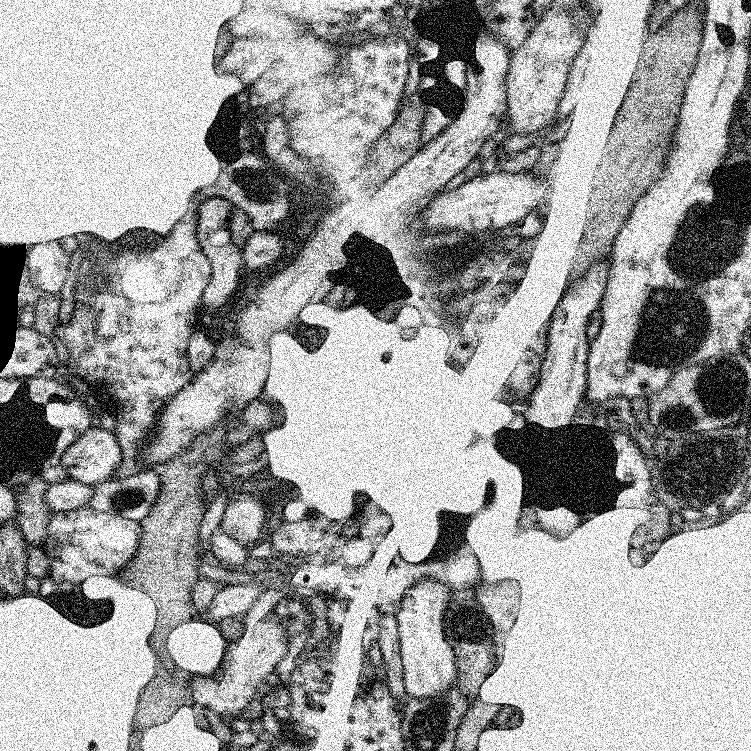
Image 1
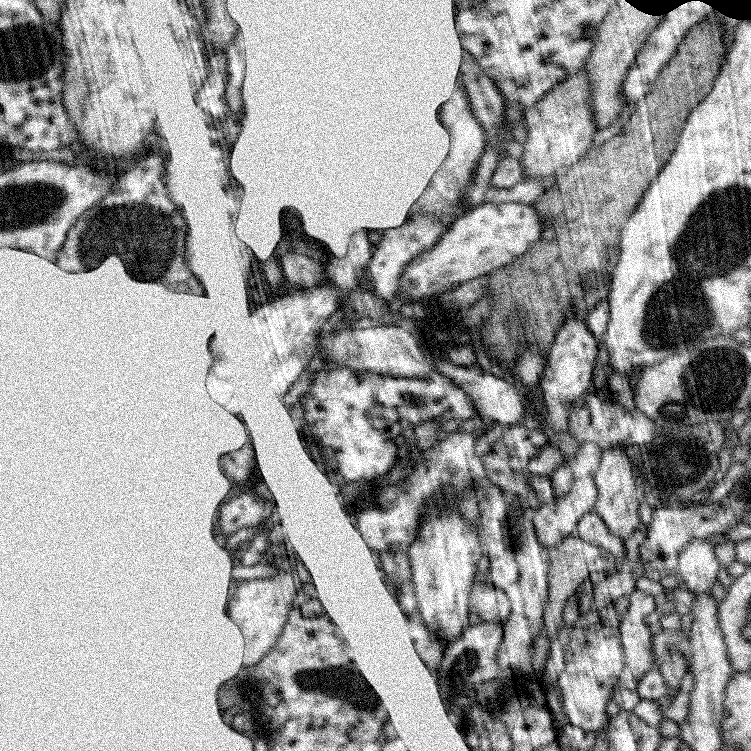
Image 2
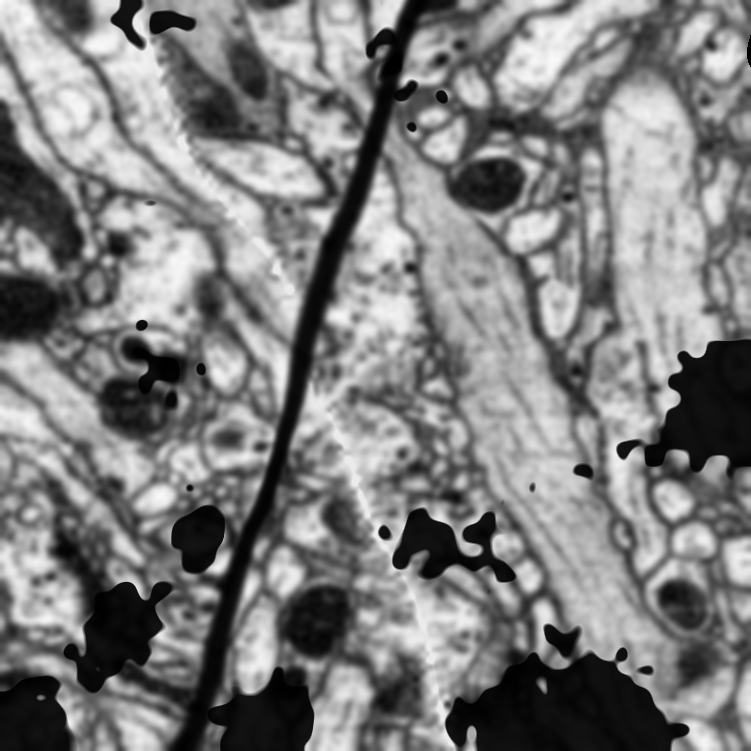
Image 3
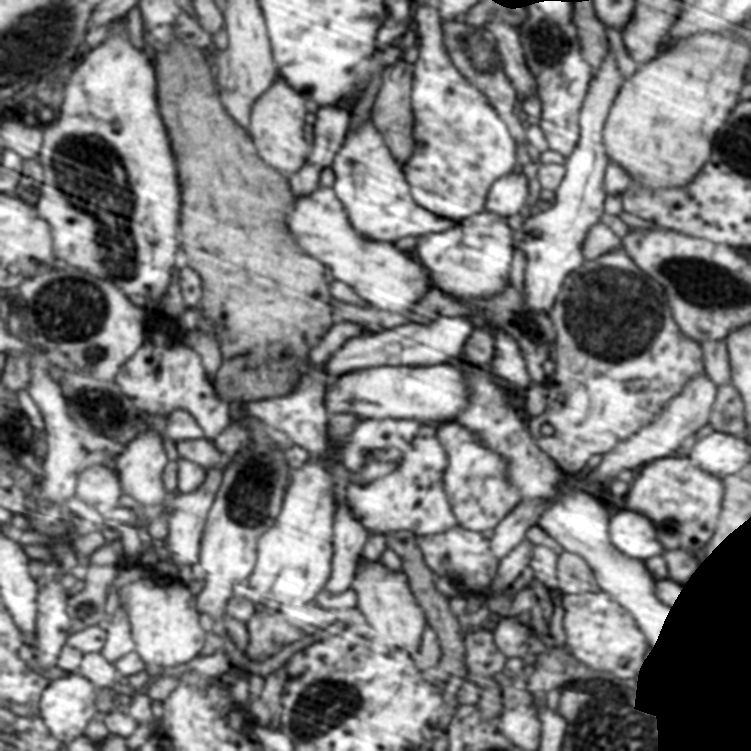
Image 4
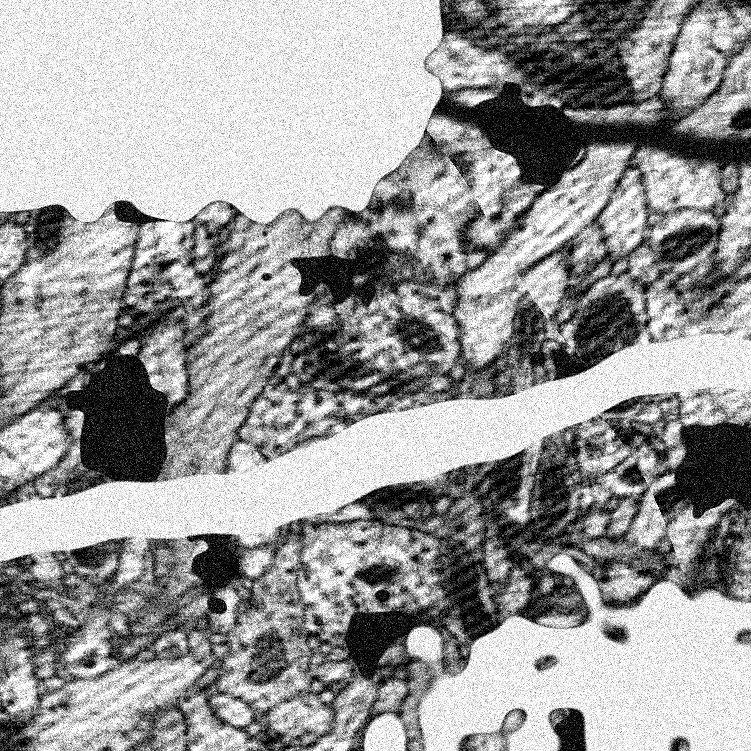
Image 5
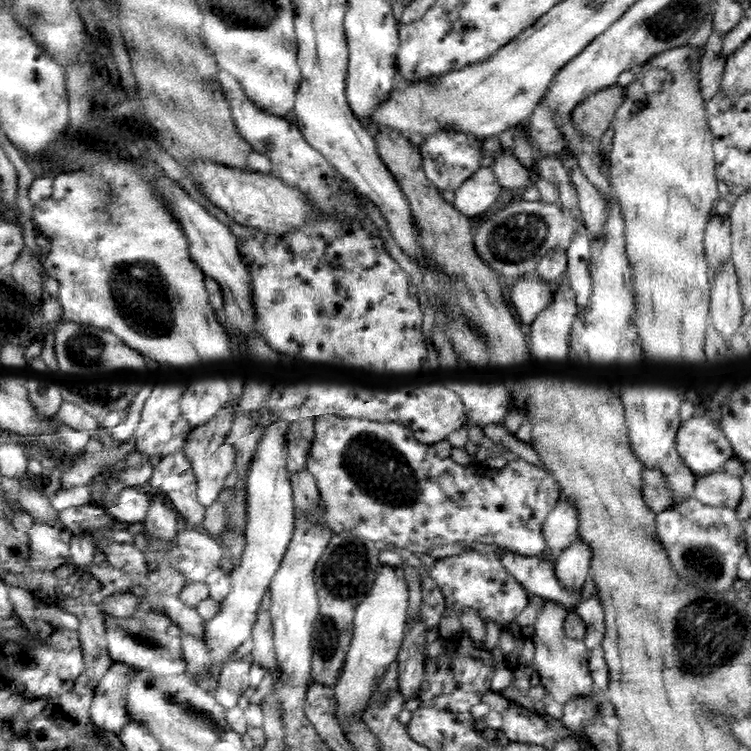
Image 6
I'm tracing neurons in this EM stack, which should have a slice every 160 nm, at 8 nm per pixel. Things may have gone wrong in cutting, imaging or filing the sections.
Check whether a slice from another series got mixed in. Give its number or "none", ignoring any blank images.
none

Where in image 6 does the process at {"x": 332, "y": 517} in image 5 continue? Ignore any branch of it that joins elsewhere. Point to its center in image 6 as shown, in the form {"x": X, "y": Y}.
{"x": 538, "y": 575}

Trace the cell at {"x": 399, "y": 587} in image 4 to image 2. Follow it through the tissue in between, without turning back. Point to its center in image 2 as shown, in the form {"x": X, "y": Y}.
{"x": 258, "y": 610}

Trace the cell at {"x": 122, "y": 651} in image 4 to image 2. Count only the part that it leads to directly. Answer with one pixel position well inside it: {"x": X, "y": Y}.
{"x": 634, "y": 636}

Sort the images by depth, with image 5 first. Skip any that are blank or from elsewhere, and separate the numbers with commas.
5, 3, 6, 1, 2, 4

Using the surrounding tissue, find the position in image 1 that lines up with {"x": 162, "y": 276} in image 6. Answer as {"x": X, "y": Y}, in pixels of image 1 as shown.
{"x": 647, "y": 310}

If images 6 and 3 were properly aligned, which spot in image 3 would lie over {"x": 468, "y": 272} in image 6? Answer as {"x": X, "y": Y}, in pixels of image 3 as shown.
{"x": 475, "y": 238}

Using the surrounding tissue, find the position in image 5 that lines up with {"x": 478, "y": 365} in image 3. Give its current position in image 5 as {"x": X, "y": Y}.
{"x": 285, "y": 242}

